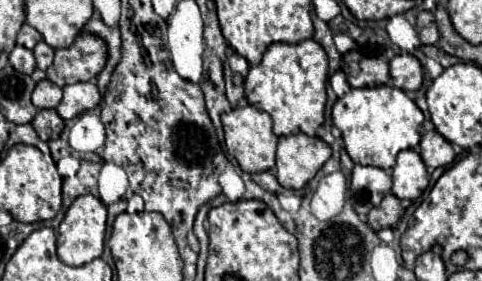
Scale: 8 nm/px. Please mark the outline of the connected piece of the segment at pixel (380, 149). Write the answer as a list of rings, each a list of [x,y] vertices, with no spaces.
[[[394,86],[378,88],[352,88],[332,106],[334,126],[340,128],[344,148],[356,164],[392,168],[402,150],[416,148],[422,138],[422,110],[406,96],[404,90]]]

